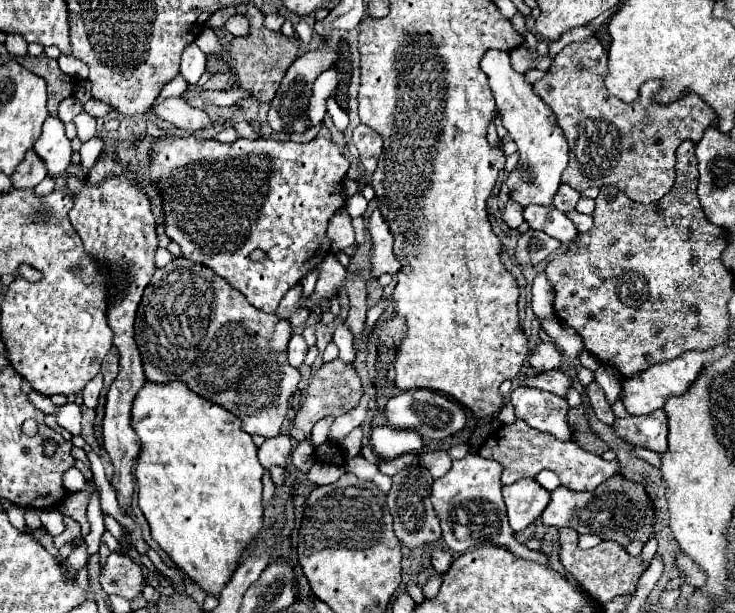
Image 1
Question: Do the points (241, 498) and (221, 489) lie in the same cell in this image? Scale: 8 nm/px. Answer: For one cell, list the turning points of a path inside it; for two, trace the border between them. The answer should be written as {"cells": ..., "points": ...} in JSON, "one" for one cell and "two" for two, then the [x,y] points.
{"cells":"one","points":[[232,487]]}

